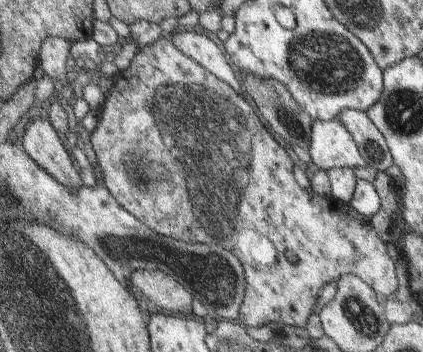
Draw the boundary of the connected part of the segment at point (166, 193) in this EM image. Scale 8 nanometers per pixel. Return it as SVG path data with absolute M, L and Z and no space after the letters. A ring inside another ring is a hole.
M162 37L154 41L152 45L137 47L134 57L130 59L128 68L122 72L116 72L111 76L111 79L113 80L112 89L105 94L105 100L99 106L96 127L89 134L98 167L104 169L104 184L111 191L114 191L118 203L122 203L122 206L126 207L133 215L138 215L151 231L156 231L159 235L181 242L222 245L230 253L236 255L244 270L244 297L240 303L237 319L243 326L260 327L266 323L277 322L304 328L308 316L313 312L314 305L320 297L323 283L337 281L340 275L346 275L346 273L360 276L366 284L373 287L375 294L380 297L393 297L397 288L395 262L390 260L386 252L386 243L377 237L368 219L360 216L348 204L333 199L330 195L314 194L314 191L306 189L306 187L302 187L302 183L298 183L298 175L294 175L294 171L298 171L301 163L295 158L292 151L272 134L270 127L267 127L260 118L259 112L245 93L238 95L229 84L217 79L212 72L205 71L200 64L196 64L188 56L174 48L171 41ZM284 251L292 251L296 255L296 261L290 263L288 259L285 259Z

